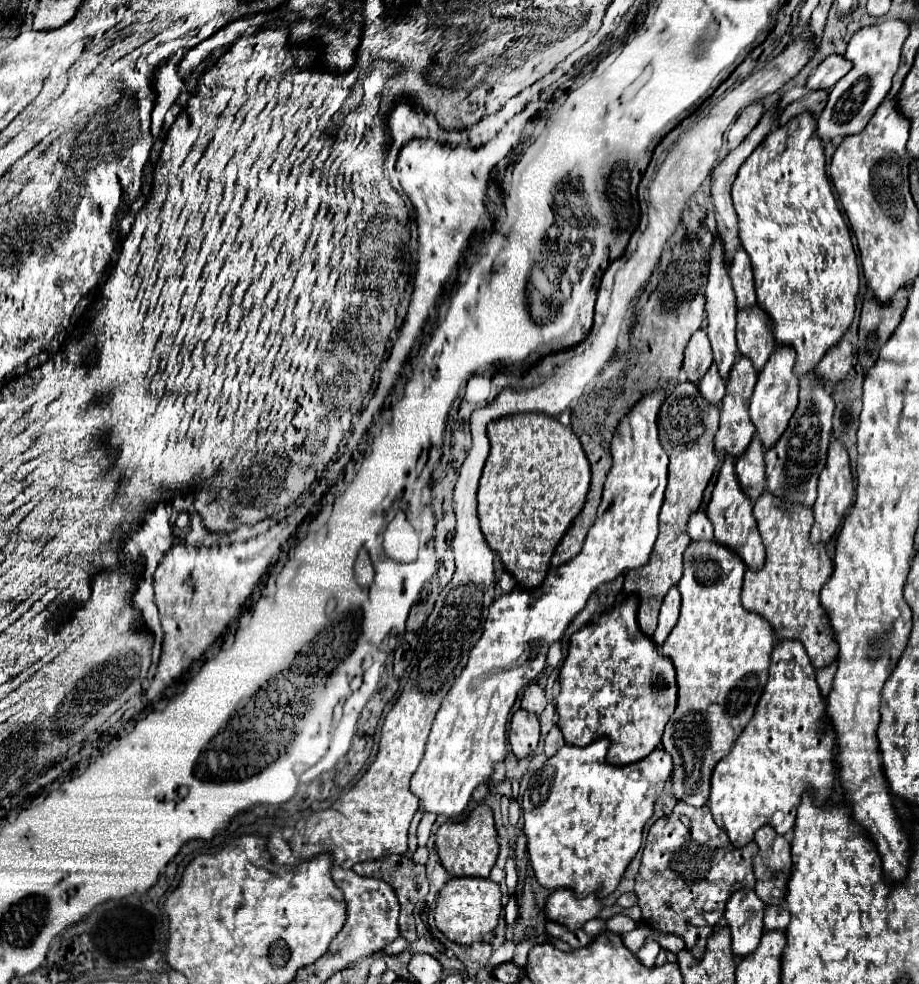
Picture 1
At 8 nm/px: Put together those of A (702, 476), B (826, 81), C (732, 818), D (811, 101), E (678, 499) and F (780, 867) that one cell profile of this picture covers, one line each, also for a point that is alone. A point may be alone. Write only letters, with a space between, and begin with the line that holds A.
A E
B
C
D
F

